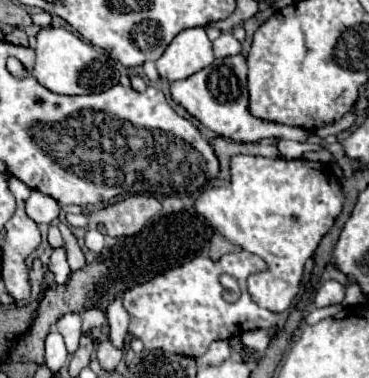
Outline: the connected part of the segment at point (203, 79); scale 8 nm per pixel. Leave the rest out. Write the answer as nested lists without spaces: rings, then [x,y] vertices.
[[[232,55],[226,59],[214,59],[212,65],[194,73],[184,81],[174,81],[170,85],[172,99],[184,107],[194,119],[198,119],[204,127],[214,133],[220,133],[232,141],[260,141],[270,137],[306,141],[308,133],[300,127],[288,127],[272,121],[264,121],[254,117],[248,111],[248,89],[246,89],[246,59],[244,55]]]

